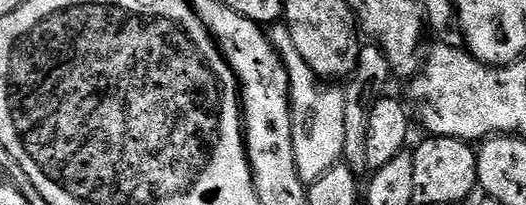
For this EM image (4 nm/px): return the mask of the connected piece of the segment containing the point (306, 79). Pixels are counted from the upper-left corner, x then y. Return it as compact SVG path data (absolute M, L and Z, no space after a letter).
M286 25L270 27L269 37L287 69L291 81L291 127L293 128L293 156L299 169L299 178L304 184L315 182L326 170L340 165L345 144L345 93L335 84L321 84L309 64L301 60L301 52L293 48Z

